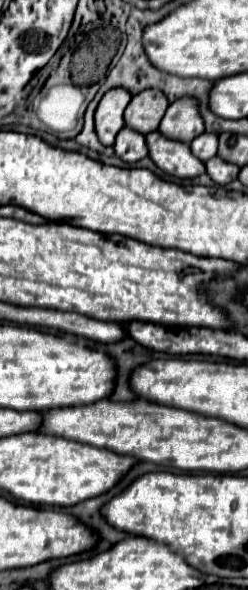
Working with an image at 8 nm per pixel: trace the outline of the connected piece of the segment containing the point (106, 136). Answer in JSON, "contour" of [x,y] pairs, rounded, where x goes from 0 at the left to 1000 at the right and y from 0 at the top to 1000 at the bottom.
{"contour":[[[488,147],[448,151],[415,161],[383,188],[383,222],[423,249],[448,249],[464,242],[464,229],[496,215],[496,188],[520,178],[520,171],[528,161]]]}

